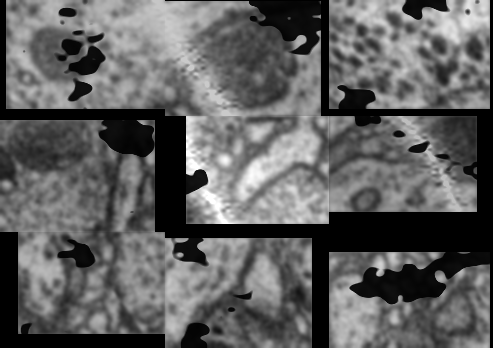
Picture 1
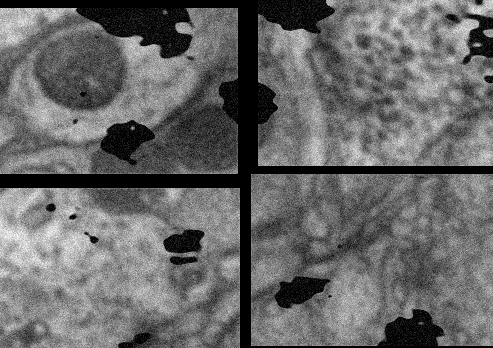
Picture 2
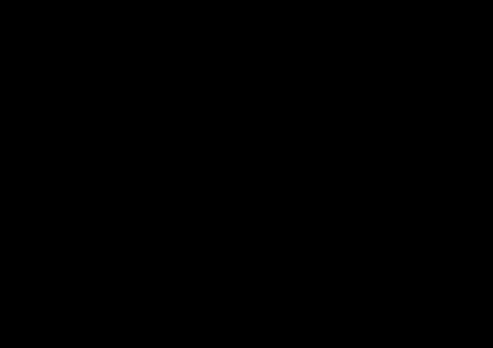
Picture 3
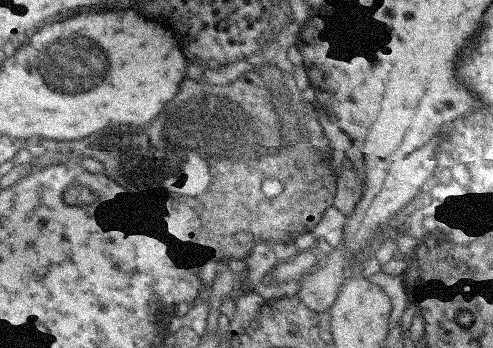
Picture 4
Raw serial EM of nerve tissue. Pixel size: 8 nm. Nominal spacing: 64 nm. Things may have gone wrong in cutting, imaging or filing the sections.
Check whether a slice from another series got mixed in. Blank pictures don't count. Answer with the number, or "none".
none

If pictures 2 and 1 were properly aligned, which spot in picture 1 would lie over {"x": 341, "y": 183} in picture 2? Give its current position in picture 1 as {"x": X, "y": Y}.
{"x": 29, "y": 291}

